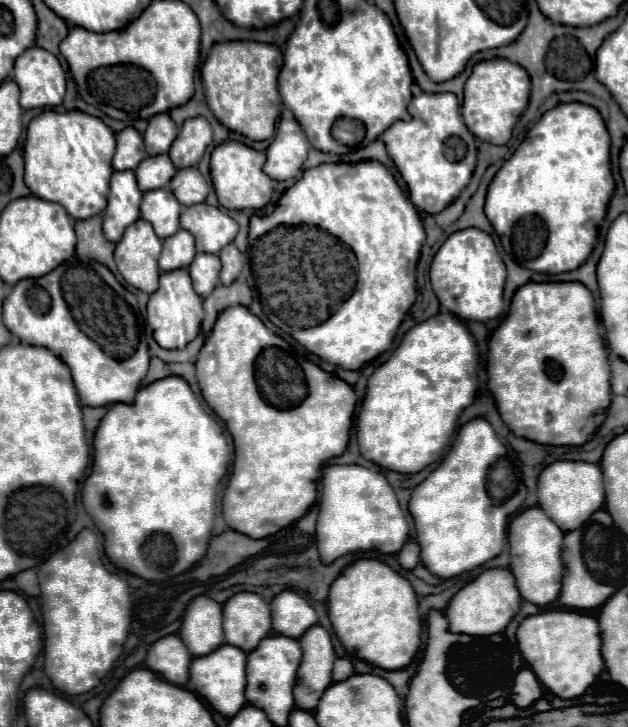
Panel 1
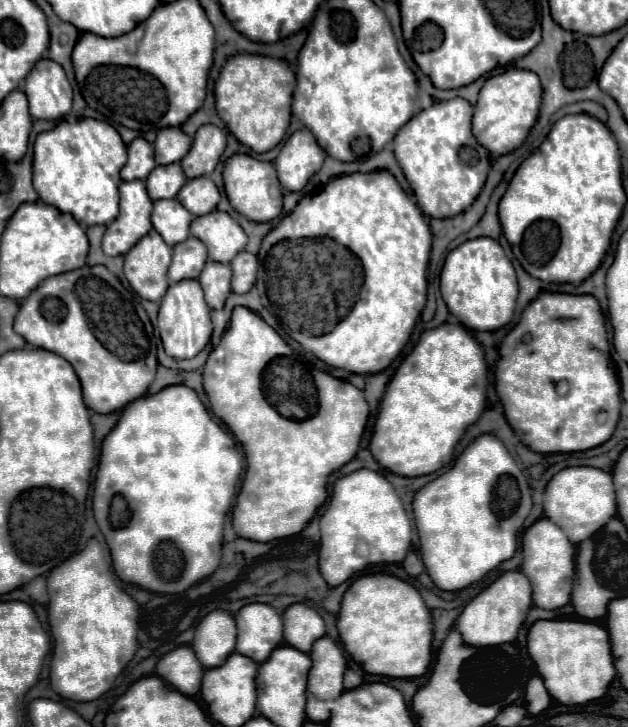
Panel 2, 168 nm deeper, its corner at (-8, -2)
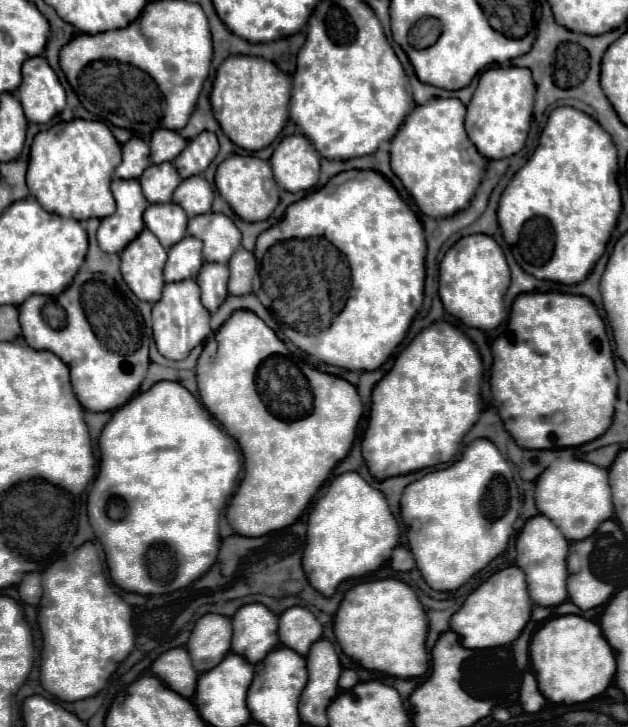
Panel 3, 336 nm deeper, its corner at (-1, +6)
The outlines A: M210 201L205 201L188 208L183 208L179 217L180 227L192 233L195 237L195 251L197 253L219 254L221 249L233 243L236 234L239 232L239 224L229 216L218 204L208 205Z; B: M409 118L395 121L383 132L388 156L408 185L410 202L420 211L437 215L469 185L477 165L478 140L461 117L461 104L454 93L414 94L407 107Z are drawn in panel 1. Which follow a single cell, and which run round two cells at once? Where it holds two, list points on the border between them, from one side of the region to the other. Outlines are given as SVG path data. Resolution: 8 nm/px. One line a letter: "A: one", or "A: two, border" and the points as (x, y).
A: one
B: one

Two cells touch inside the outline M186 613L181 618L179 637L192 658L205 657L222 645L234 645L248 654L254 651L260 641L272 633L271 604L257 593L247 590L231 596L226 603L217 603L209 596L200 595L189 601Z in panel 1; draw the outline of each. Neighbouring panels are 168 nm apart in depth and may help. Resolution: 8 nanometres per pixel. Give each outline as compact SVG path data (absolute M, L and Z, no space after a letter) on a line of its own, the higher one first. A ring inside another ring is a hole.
M247 590L238 592L223 603L223 632L225 644L234 645L248 654L254 651L260 641L272 633L271 604L257 593Z
M202 594L189 601L185 612L179 637L192 658L208 656L225 645L223 604Z

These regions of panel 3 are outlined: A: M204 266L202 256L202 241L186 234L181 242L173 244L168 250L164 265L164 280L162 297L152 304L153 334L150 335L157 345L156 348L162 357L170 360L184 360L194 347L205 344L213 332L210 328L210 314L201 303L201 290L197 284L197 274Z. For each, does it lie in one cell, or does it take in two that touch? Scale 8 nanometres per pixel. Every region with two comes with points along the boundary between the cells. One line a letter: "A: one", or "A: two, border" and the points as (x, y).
A: two, border (195, 279), (184, 278), (179, 281), (165, 282)

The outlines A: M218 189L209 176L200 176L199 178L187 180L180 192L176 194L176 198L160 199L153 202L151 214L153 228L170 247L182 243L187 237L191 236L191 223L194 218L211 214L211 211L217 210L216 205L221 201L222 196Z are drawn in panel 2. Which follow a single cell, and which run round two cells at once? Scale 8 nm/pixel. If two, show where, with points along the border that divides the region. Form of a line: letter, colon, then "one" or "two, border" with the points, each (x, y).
A: two, border (174, 198), (185, 207), (195, 217)

